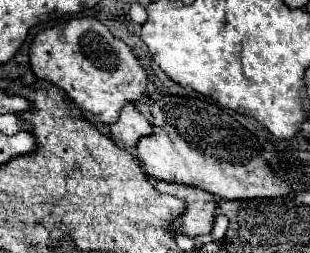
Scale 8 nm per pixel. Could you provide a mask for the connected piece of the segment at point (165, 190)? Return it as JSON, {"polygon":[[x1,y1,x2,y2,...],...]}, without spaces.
{"polygon":[[156,182,154,188,160,194,172,194,186,202,186,210,178,220,170,222,170,228,188,236,200,236,208,234,214,224,214,214,218,208,218,202,214,194,198,190,194,186,186,184,172,184,172,182]]}

